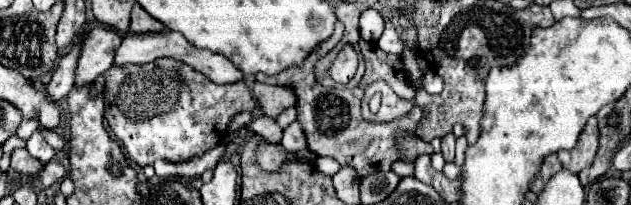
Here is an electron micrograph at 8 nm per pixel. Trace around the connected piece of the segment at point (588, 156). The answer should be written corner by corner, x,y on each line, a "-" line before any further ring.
589,118
585,130
579,136
579,142
573,150
561,150
559,162
563,168
571,170
573,174
579,174
583,168
591,166
595,152
597,152
597,142
599,142
599,128
597,128
597,118

